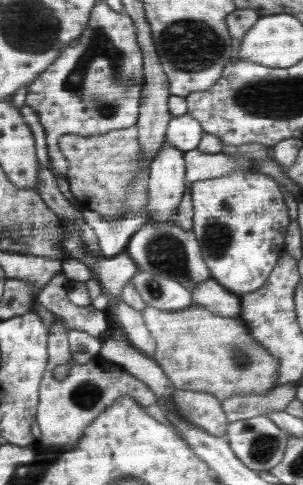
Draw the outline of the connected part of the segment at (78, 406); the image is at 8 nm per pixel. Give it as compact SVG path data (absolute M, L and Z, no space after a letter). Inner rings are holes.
M57 320L48 331L48 364L40 382L36 412L36 421L41 431L40 441L43 446L57 448L56 452L69 452L83 438L87 426L121 396L131 396L151 418L171 426L175 434L184 439L181 431L167 419L165 410L160 406L155 393L145 383L124 371L123 368L104 360L100 354L97 354L96 358L88 364L74 364L71 361L69 347L67 328ZM67 364L71 364L67 376L63 380L55 378L53 370L57 366L67 366Z

